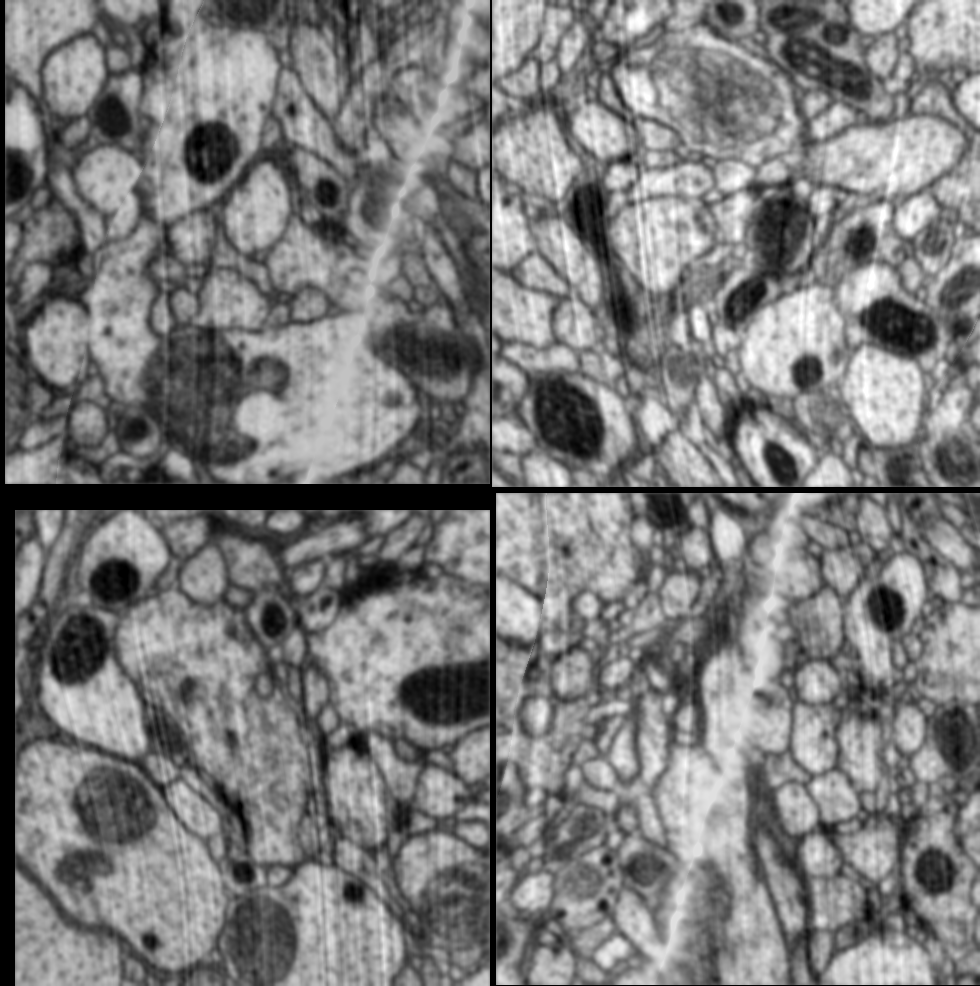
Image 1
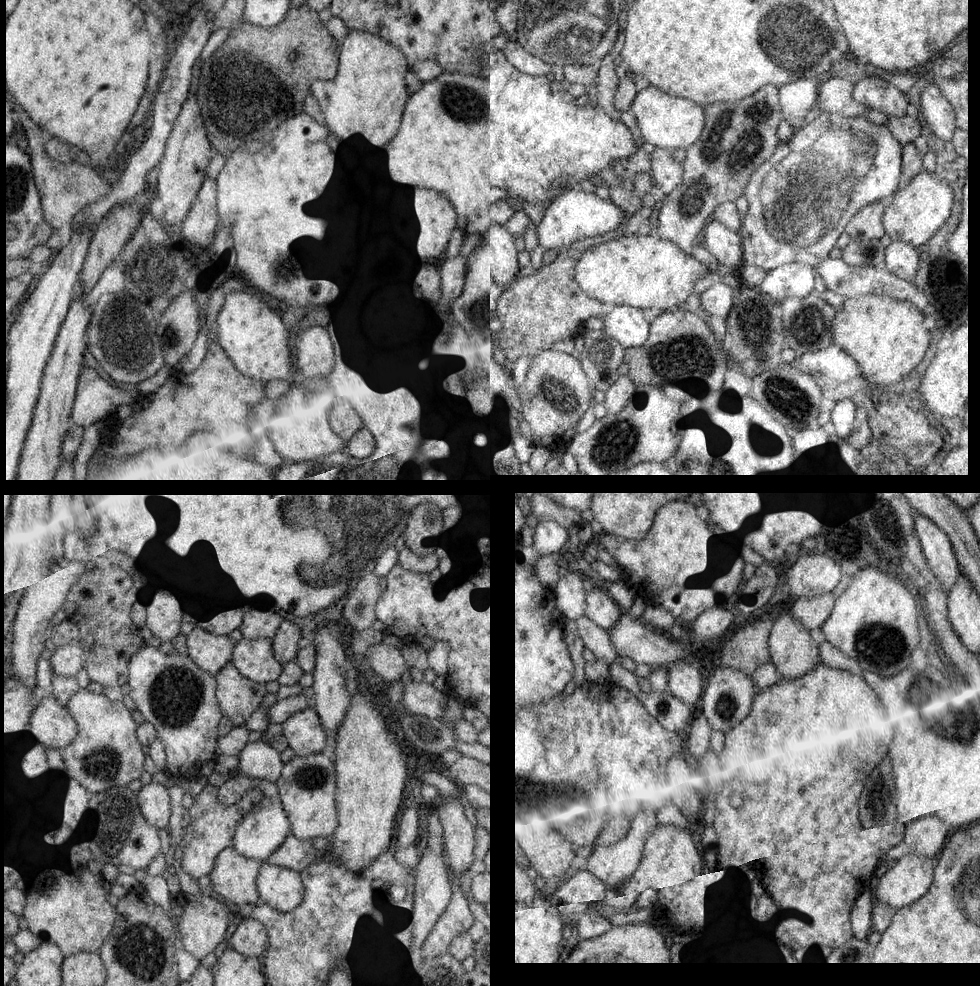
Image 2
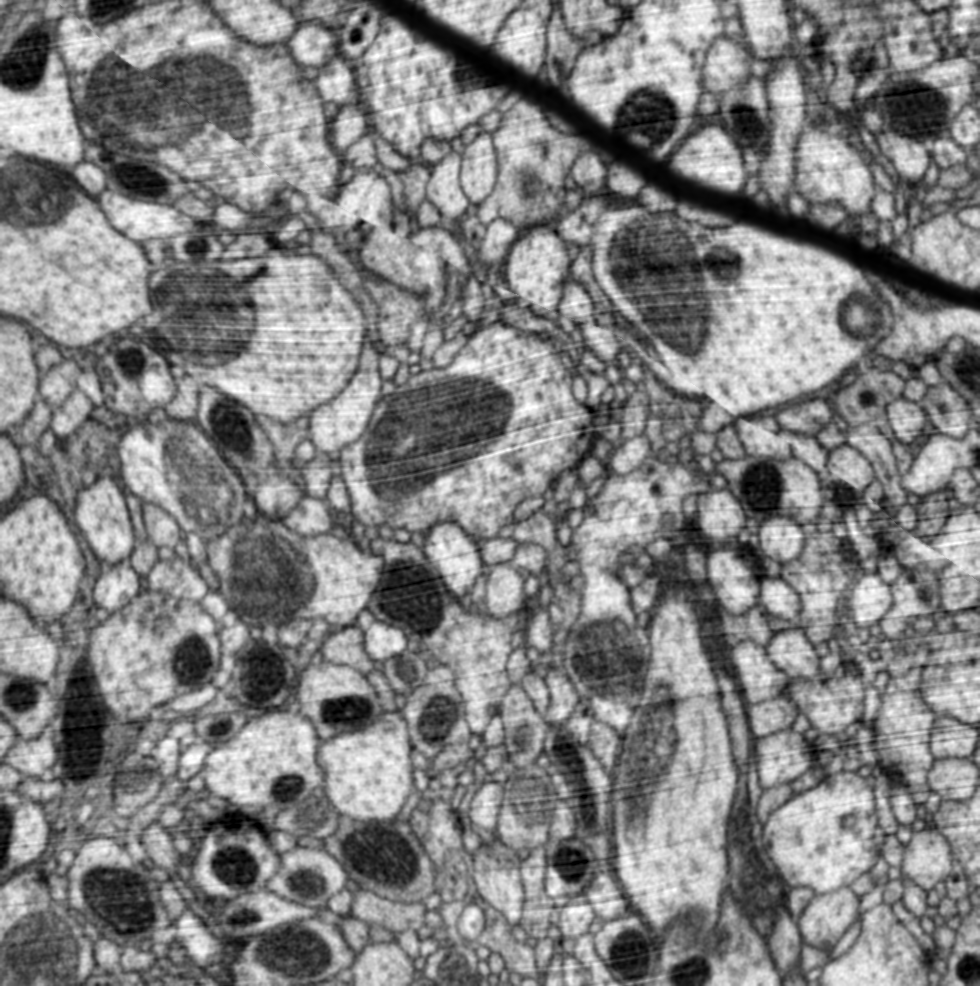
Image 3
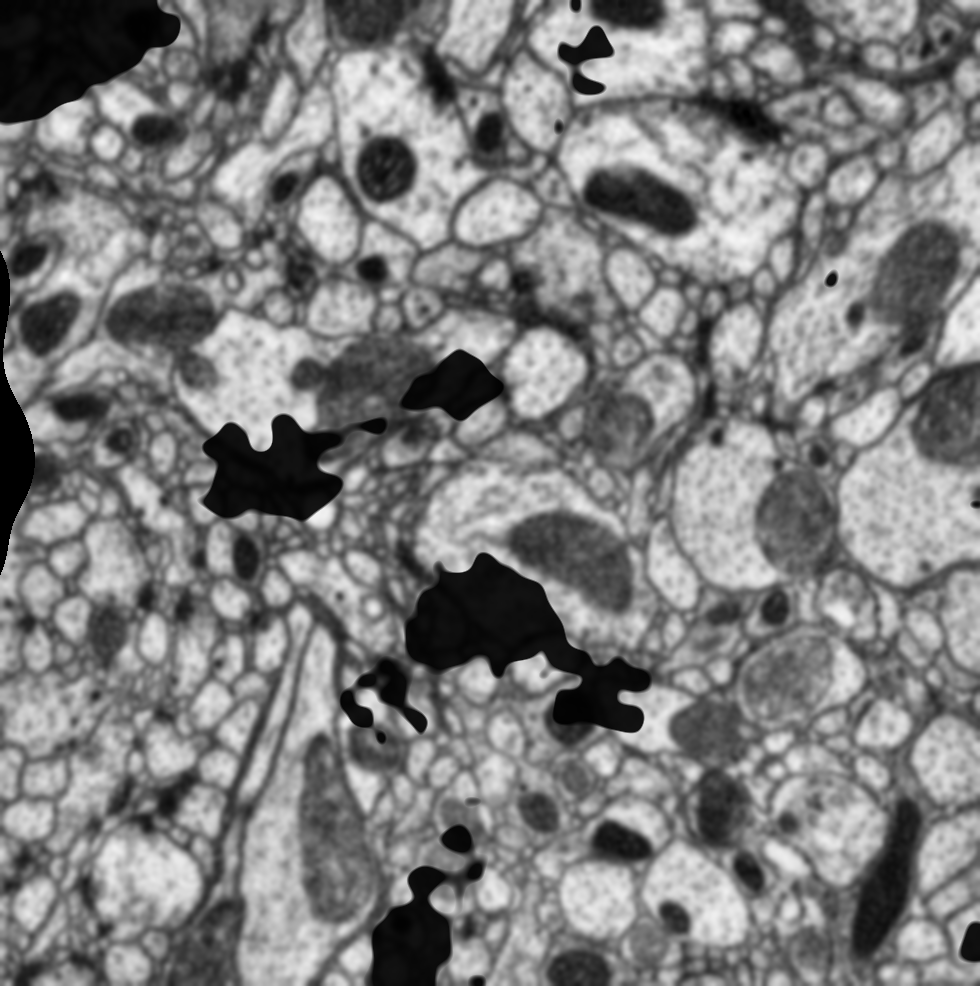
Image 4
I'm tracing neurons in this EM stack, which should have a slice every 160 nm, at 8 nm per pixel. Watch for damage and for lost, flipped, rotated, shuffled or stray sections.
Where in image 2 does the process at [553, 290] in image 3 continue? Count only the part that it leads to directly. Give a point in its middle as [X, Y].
[527, 933]

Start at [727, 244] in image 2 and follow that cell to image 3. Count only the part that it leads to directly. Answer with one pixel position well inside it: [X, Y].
[311, 518]

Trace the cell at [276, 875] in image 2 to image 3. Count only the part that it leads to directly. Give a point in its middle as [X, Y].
[760, 681]

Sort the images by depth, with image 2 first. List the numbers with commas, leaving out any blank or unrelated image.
2, 1, 4, 3

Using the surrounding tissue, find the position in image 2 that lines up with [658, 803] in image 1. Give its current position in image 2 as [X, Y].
[430, 922]

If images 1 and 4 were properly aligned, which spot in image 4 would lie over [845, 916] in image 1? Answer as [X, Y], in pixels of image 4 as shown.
[186, 816]

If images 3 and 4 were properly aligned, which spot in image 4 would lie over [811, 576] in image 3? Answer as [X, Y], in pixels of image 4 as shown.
[204, 634]

